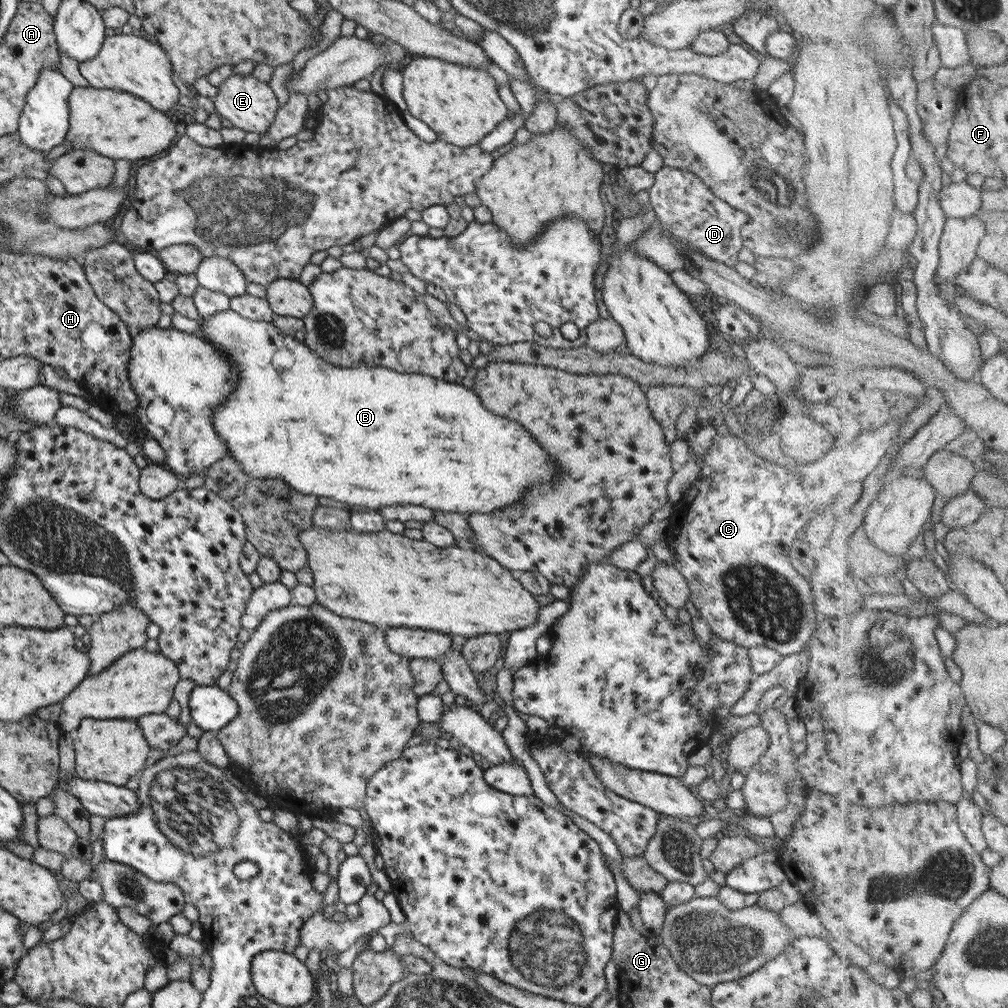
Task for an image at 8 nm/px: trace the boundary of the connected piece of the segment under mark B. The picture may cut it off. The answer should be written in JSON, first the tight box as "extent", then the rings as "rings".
{"extent":[195,309,556,516],"rings":[[[231,309],[222,310],[221,312],[215,312],[215,314],[212,314],[211,316],[203,317],[201,318],[200,323],[201,332],[195,334],[201,336],[203,340],[206,340],[206,342],[210,342],[210,344],[212,344],[212,346],[215,348],[218,348],[218,350],[220,350],[220,352],[222,352],[226,358],[230,360],[230,363],[232,366],[234,366],[234,370],[236,370],[236,376],[238,376],[234,389],[226,396],[226,399],[222,403],[219,403],[214,408],[214,411],[212,412],[211,424],[213,425],[213,430],[217,433],[220,441],[224,442],[227,456],[236,462],[241,471],[249,476],[252,476],[253,478],[280,478],[287,486],[291,487],[297,492],[300,492],[301,494],[313,495],[316,497],[325,496],[327,498],[336,500],[337,502],[344,502],[347,505],[365,506],[365,508],[370,508],[373,510],[380,509],[382,506],[391,506],[392,504],[414,504],[417,506],[422,506],[423,508],[432,509],[433,511],[457,513],[467,516],[468,514],[474,512],[491,512],[492,510],[502,509],[504,506],[513,504],[522,497],[521,490],[523,490],[525,486],[531,486],[535,480],[537,480],[537,483],[546,483],[556,475],[556,464],[554,464],[554,460],[552,460],[552,458],[534,441],[534,437],[528,434],[528,432],[518,422],[509,420],[508,418],[503,418],[502,416],[499,416],[493,412],[489,412],[480,403],[479,397],[472,391],[466,382],[461,384],[443,382],[442,378],[436,379],[432,376],[403,374],[379,365],[357,365],[349,368],[338,367],[330,362],[327,362],[318,354],[315,354],[315,352],[313,352],[309,347],[304,345],[303,341],[297,341],[293,335],[279,334],[279,332],[277,332],[277,328],[273,326],[272,320],[249,320],[248,318],[241,316],[238,312],[235,312]]]}

